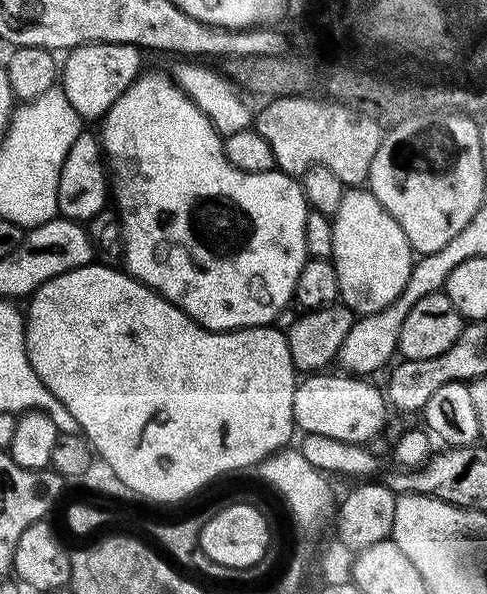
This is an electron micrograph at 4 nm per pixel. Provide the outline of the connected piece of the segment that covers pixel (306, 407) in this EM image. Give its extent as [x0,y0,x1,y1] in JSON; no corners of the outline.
[294,372,388,444]

